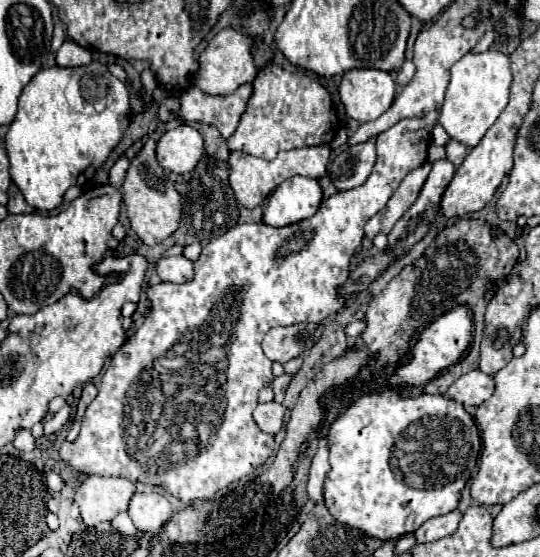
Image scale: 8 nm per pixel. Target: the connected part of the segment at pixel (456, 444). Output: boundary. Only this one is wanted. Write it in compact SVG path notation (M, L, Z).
M453 308L451 312L435 318L427 328L419 332L415 344L411 346L411 358L389 376L385 386L357 396L333 420L327 434L331 470L325 480L325 504L335 520L359 528L373 538L389 540L399 538L407 532L415 532L429 518L449 514L459 506L461 490L471 478L471 472L481 454L479 428L473 416L465 412L463 404L447 396L431 396L423 392L415 396L413 392L421 390L451 364L457 364L459 358L467 352L471 336L473 324L471 312L467 312L467 308Z

